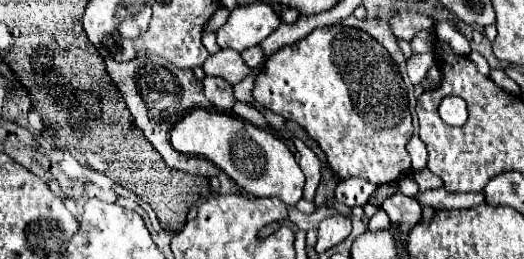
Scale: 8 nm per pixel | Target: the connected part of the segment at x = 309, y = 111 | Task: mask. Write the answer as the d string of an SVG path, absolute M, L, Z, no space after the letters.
M322 27L314 29L308 37L296 45L288 45L264 63L264 69L256 75L252 97L264 107L282 115L284 119L296 121L326 153L328 167L340 177L362 177L374 185L398 181L412 169L406 153L406 143L414 135L412 115L408 111L406 85L400 77L398 65L394 73L386 73L384 63L378 63L378 53L388 53L368 33L350 27Z

